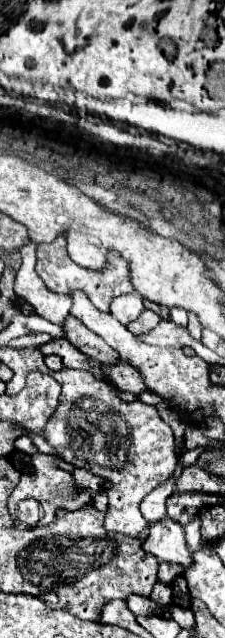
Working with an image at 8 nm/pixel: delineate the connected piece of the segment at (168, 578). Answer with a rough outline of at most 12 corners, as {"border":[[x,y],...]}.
{"border":[[161,563],[159,581],[171,583],[183,569],[175,563]]}

